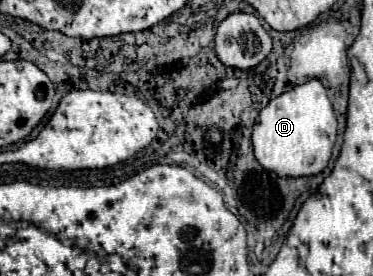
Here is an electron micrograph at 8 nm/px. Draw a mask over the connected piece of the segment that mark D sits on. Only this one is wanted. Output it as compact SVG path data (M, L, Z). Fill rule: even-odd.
M307 80L289 92L273 98L257 116L253 126L253 148L257 162L279 176L315 176L331 160L337 138L337 120L325 86L319 80Z

